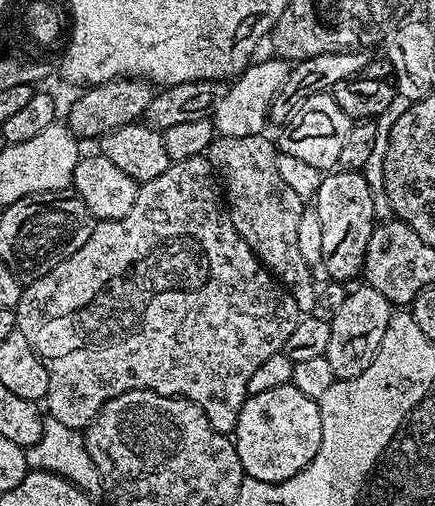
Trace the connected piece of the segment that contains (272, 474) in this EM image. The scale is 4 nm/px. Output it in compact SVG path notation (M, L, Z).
M290 384L281 388L269 388L269 392L250 395L239 413L233 441L246 477L262 482L289 480L297 476L297 472L304 470L313 460L313 456L317 456L317 448L321 448L321 412L318 401L305 396L305 392L297 392L297 388Z

